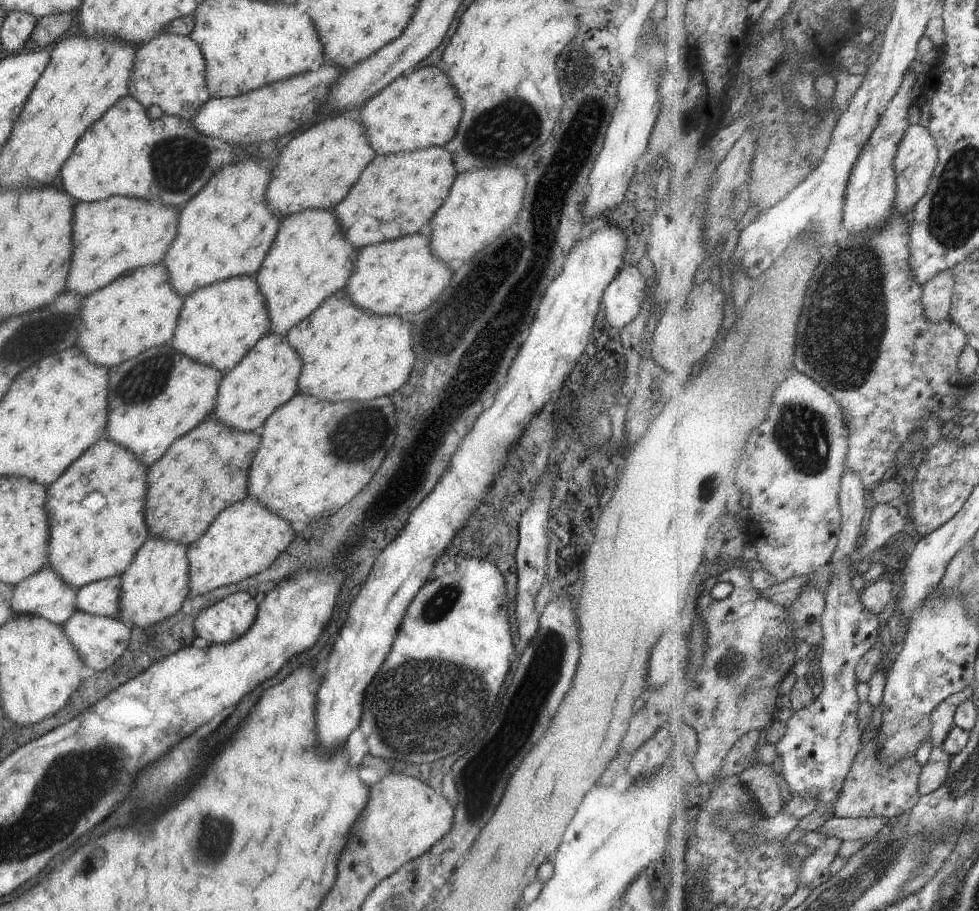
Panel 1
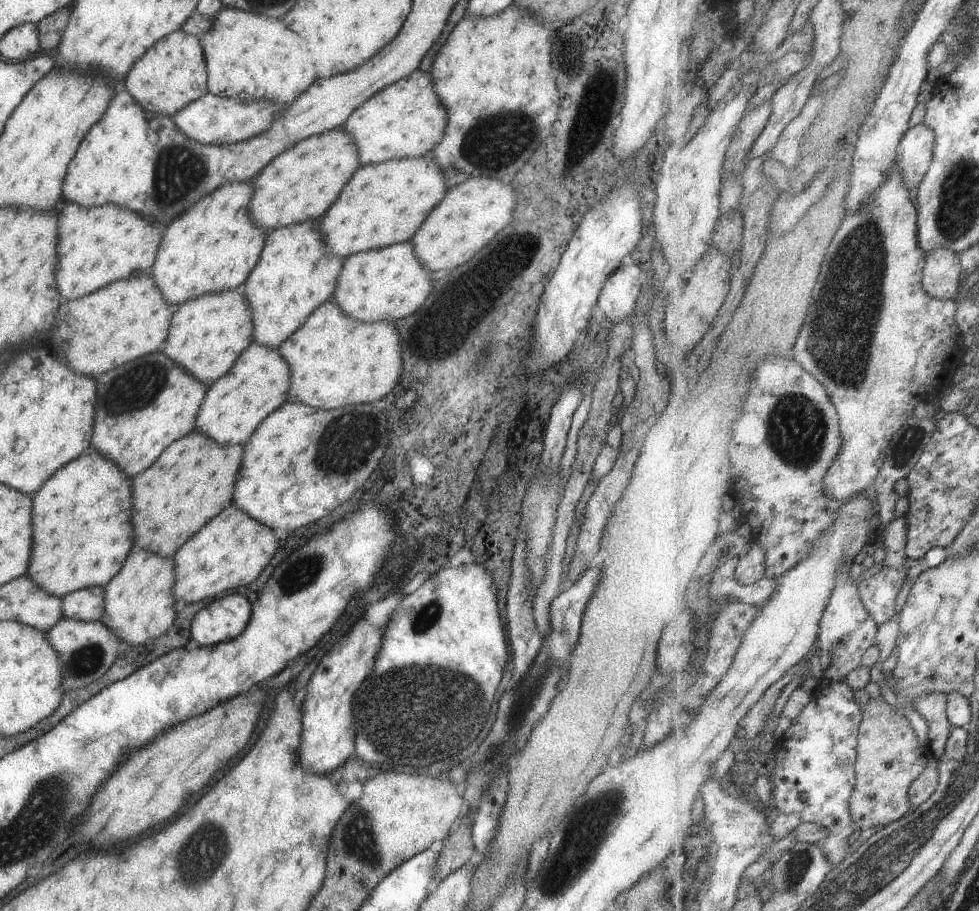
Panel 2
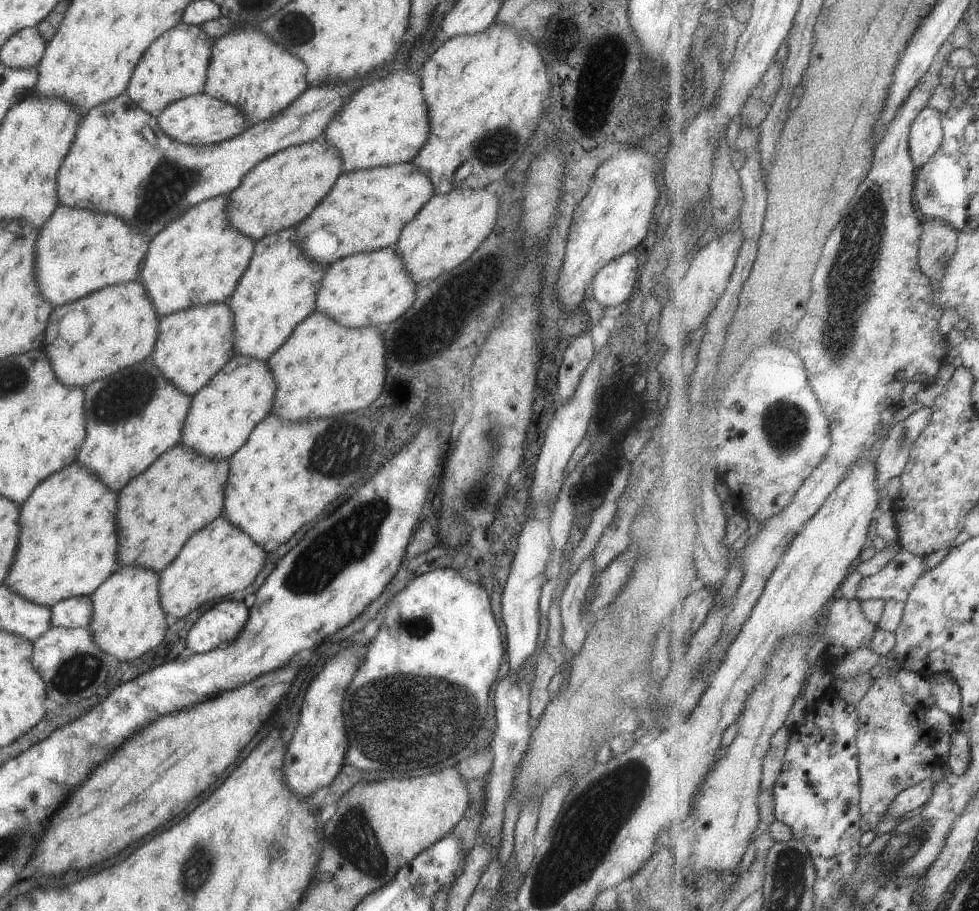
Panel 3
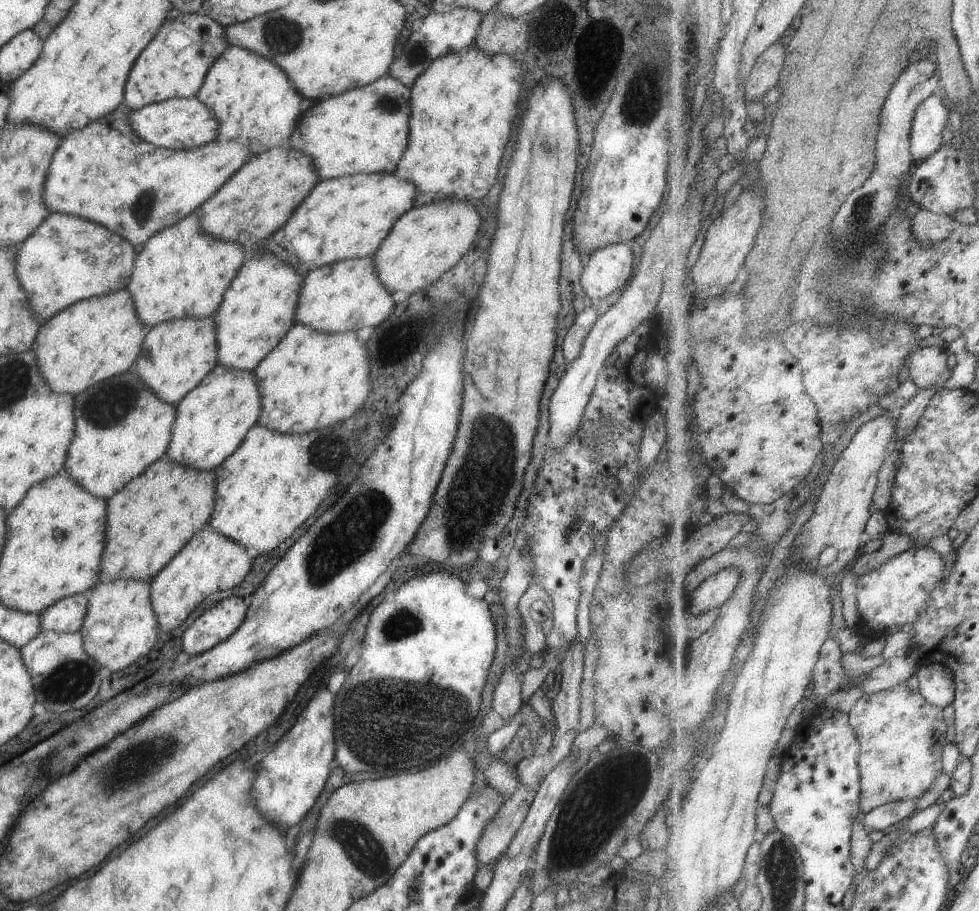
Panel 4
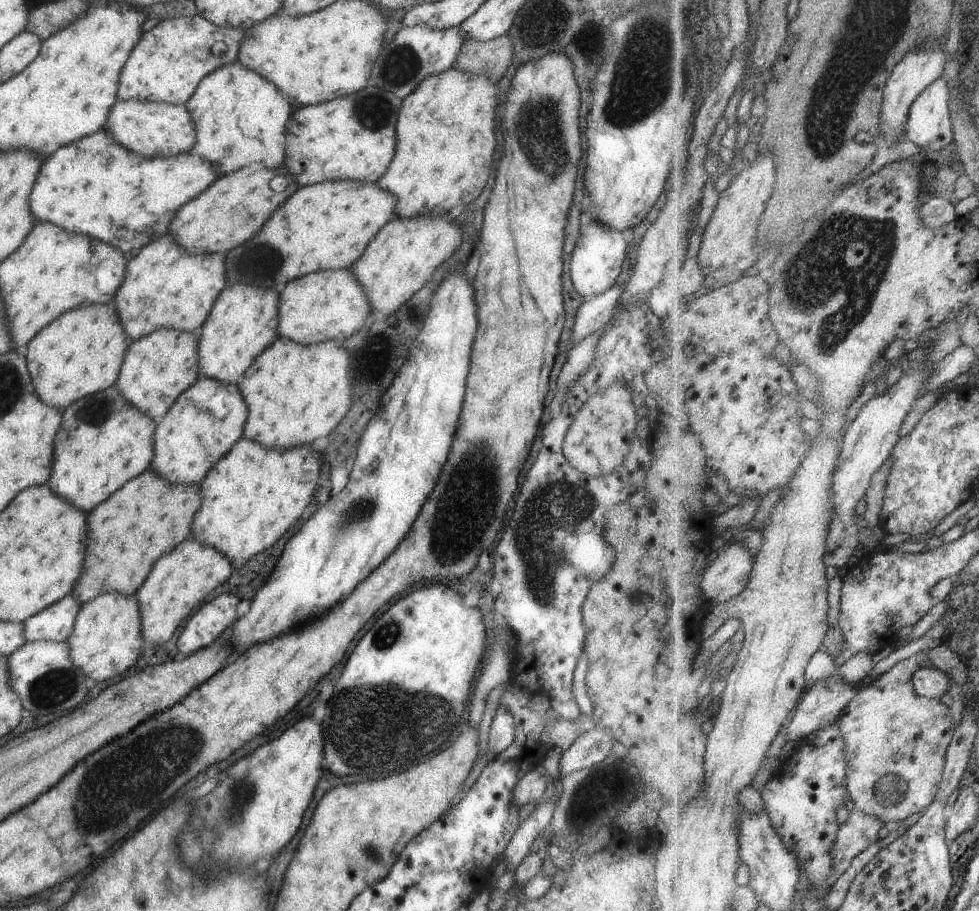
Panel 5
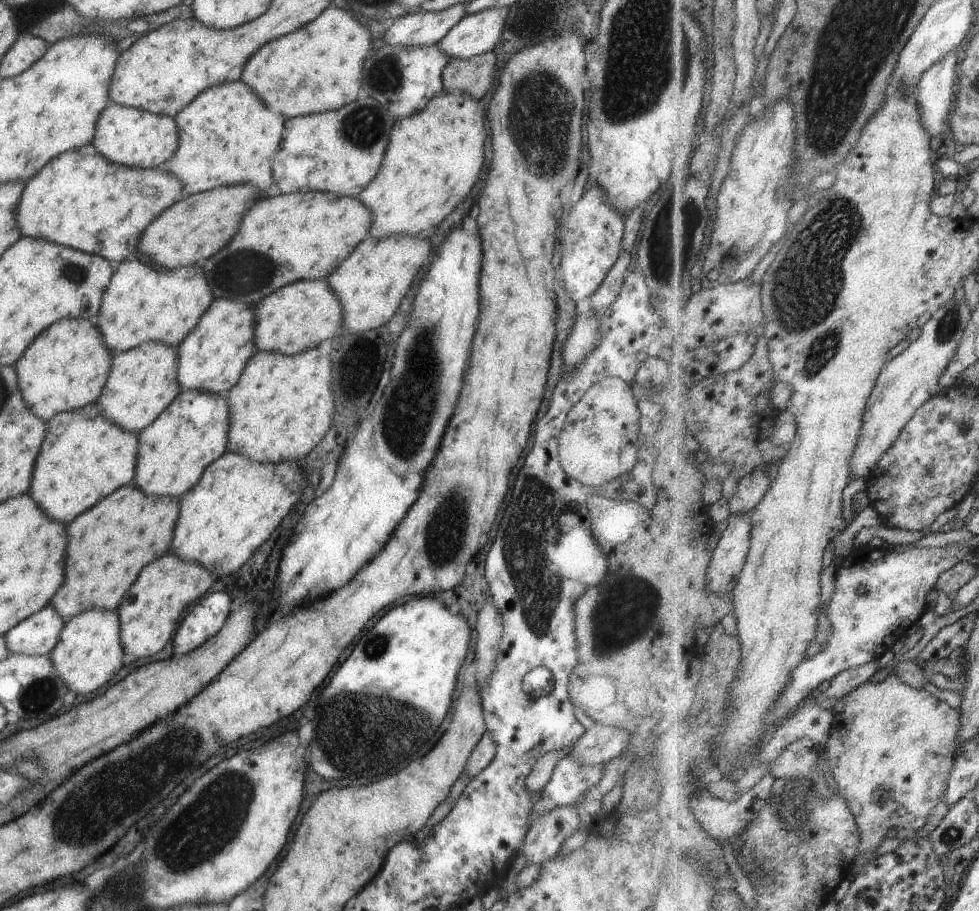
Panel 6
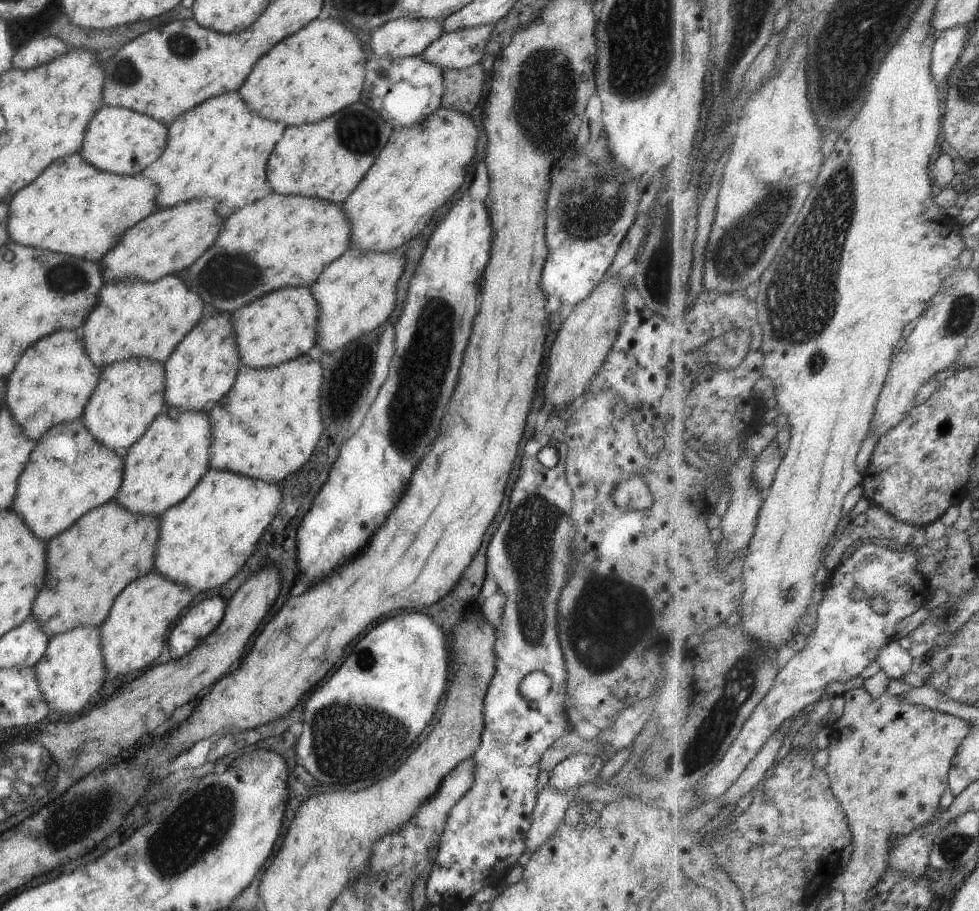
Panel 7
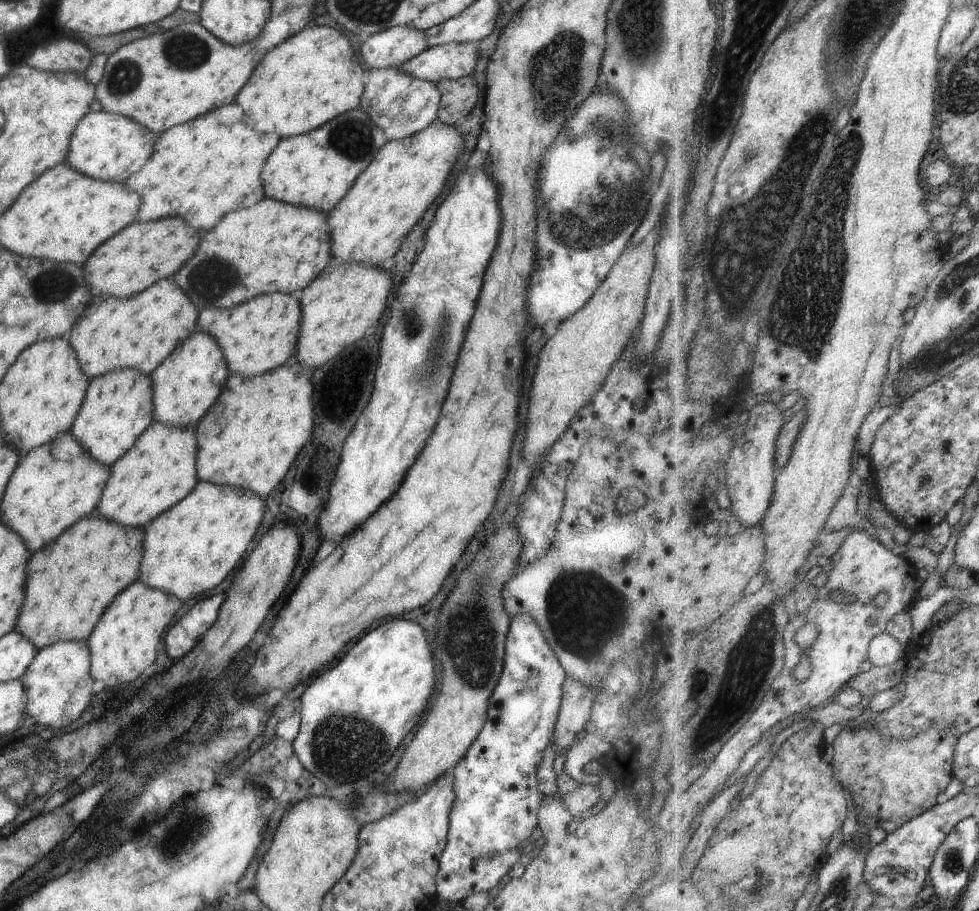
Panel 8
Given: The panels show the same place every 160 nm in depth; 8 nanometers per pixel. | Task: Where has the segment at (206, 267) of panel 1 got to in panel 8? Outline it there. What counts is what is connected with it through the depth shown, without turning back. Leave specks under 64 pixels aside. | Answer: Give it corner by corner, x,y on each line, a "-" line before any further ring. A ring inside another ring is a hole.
171,280
151,284
127,298
95,296
71,328
69,344
77,354
79,366
87,378
99,376
113,368
133,368
151,374
185,337
193,332
197,308

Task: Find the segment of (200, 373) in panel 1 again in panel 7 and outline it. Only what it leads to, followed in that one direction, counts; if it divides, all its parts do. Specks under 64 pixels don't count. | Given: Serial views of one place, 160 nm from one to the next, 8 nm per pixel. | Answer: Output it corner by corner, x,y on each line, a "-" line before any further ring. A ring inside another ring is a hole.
81,420
61,422
47,430
35,444
17,482
13,508
23,514
35,536
47,540
65,530
87,510
115,496
121,484
123,456
97,442
-
61,430
61,432
59,432

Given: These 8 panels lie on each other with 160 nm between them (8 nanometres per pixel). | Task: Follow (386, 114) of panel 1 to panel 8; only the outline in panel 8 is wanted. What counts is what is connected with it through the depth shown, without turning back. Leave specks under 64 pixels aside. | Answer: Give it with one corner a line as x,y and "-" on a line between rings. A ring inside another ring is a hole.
359,109
346,110
307,134
281,138
261,170
265,196
327,213
385,143
384,132

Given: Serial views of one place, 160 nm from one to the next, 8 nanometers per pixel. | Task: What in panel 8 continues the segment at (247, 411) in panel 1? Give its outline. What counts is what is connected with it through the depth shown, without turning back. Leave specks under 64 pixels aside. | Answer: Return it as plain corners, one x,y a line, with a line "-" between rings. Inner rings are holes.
152,421
135,439
133,446
109,467
111,476
107,478
97,502
99,516
123,526
143,526
179,502
179,498
187,496
197,482
195,444
193,430

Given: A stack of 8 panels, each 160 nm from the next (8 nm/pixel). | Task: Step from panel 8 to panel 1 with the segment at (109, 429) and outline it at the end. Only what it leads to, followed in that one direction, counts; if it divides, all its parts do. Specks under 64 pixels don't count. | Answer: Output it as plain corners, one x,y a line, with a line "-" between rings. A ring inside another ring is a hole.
243,274
212,282
186,294
169,345
194,361
226,372
269,330
270,316
255,274

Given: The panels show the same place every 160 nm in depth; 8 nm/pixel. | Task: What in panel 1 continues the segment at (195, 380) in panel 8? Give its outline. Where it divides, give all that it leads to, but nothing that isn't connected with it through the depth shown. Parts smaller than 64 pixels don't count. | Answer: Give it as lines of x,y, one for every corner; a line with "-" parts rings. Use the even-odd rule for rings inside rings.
303,209
280,219
273,242
269,245
260,267
255,273
256,282
270,316
269,333
285,334
286,330
305,318
330,294
345,288
347,279
354,269
358,249
345,242
339,230
336,216
329,210

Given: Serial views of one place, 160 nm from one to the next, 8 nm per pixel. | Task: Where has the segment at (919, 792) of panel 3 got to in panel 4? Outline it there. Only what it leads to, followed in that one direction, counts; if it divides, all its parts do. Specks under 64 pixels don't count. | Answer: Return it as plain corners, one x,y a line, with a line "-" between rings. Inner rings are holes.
917,799
892,802
865,814
863,826
867,832
887,830
889,826
893,826
893,824
909,818
915,810
917,810

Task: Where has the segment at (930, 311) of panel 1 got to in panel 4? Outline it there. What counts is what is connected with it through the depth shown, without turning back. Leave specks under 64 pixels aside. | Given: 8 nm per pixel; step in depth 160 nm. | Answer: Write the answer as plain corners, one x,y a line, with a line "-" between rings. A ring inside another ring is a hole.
921,208
912,219
914,239
926,247
949,239
957,227
957,222
949,215
940,215
933,211

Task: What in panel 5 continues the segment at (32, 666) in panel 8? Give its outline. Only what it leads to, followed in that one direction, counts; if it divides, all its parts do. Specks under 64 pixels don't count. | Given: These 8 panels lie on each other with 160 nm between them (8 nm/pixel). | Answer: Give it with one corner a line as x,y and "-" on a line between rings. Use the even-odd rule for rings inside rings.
106,592
81,604
74,618
71,634
66,638
71,662
93,680
113,678
127,670
137,658
144,638
135,594

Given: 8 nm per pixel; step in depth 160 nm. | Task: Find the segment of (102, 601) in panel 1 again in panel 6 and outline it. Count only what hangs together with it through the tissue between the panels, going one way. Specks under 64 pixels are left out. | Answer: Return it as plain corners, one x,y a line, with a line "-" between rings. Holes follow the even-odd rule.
45,606
43,610
29,615
4,632
8,654
48,653
56,645
64,624
65,619
53,610
53,606

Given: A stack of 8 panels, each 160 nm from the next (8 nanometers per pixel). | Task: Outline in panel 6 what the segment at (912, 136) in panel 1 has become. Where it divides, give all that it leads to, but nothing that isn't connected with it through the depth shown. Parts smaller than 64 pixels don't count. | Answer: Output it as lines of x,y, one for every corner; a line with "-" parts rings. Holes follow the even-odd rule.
953,52
933,65
910,94
910,102
918,106
922,125
931,138
948,129
957,79
959,58

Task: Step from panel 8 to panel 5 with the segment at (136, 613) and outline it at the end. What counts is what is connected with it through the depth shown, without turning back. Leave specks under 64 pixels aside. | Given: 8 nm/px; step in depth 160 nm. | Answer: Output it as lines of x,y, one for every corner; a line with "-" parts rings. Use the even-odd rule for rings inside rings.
193,538
181,542
173,552
159,558
159,562
155,562
149,576
135,592
142,637
153,645
161,645
169,640
181,622
201,604
201,600
229,578
233,572
231,568
231,561
215,547
195,542

